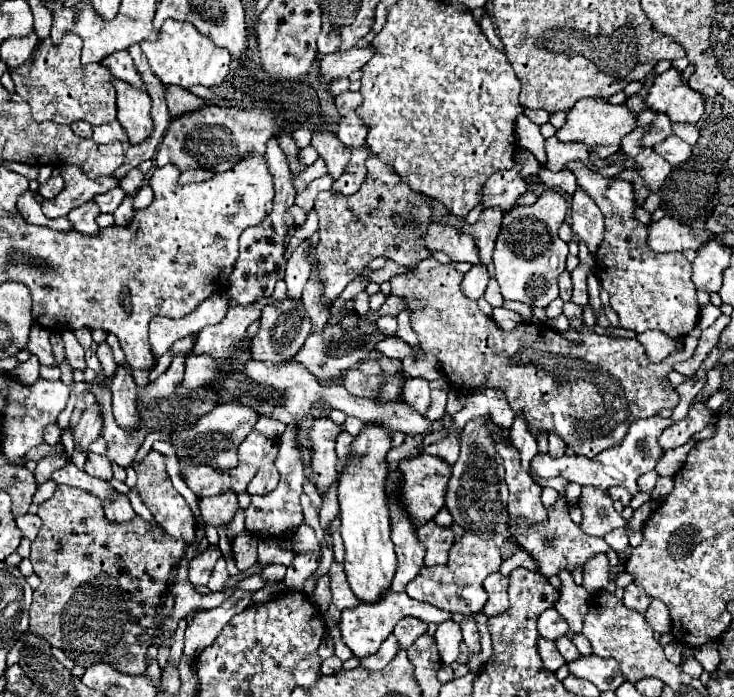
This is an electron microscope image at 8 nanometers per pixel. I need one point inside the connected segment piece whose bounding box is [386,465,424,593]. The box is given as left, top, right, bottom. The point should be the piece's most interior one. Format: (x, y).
(410, 553)

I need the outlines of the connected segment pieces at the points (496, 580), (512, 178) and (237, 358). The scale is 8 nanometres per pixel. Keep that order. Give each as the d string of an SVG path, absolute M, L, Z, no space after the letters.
M492 573L484 581L484 589L488 593L488 603L484 605L484 615L500 615L508 611L510 601L508 601L508 577L500 573Z
M516 167L498 171L482 187L482 205L484 209L498 207L500 211L508 211L522 193L526 193L526 181L518 175Z
M280 281L280 283L276 283L276 289L274 289L274 293L272 293L270 297L266 297L266 299L256 299L256 303L250 303L248 307L240 307L240 305L230 307L230 309L228 309L228 315L226 315L220 323L216 323L216 325L212 325L212 327L204 327L204 329L196 335L198 341L196 341L194 353L208 353L208 355L212 355L212 357L216 357L216 359L222 359L222 361L226 361L226 363L232 363L236 369L240 369L240 367L244 365L244 361L250 359L246 327L248 327L250 323L254 323L254 321L260 319L262 307L282 303L284 299L288 299L288 295L286 295L286 283Z

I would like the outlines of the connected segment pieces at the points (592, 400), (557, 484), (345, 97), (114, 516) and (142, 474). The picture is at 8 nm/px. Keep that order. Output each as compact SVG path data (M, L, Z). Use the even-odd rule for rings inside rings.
M430 257L422 259L418 267L394 275L390 279L392 295L406 301L406 309L410 311L410 323L420 339L424 353L432 353L438 357L444 375L456 393L470 395L480 387L498 389L504 393L514 415L522 415L526 419L528 429L538 427L556 433L576 455L584 457L596 457L604 449L618 447L634 419L652 417L664 407L674 409L678 405L678 393L670 387L660 385L660 379L666 379L674 363L684 361L692 355L696 341L700 337L698 327L684 339L686 349L682 353L672 353L664 361L652 363L646 357L644 347L638 343L638 339L608 337L594 333L596 315L590 304L583 310L584 325L576 329L580 335L578 343L564 339L562 333L548 327L546 323L520 323L512 331L502 331L488 315L484 315L478 309L476 301L464 297L464 293L460 291L460 281L462 275L452 265L442 265Z
M531 471L530 472L532 477L535 481L543 488L543 487L552 487L556 489L559 493L565 492L565 489L568 485L568 481L564 479L563 477L554 477L554 478L548 478L544 479L541 477L538 477L536 475L536 472Z
M344 91L344 93L340 93L336 97L336 107L338 107L338 111L340 111L342 117L348 115L348 113L352 113L352 111L356 111L360 107L360 103L362 103L362 95L360 93Z
M118 495L116 501L106 503L104 513L106 513L108 521L128 521L128 519L136 517L136 513L134 513L134 509L132 509L126 495Z
M150 451L144 461L140 463L132 463L132 467L136 469L138 473L138 483L136 483L136 491L138 491L138 497L142 499L142 503L152 511L156 523L174 539L182 539L186 541L188 545L194 545L196 543L196 519L192 515L192 509L190 505L184 501L184 497L172 487L172 481L166 473L166 455L158 453L158 451Z

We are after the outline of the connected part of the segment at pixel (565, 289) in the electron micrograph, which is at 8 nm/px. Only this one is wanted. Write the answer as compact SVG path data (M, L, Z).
M562 273L560 279L558 279L558 285L560 285L560 299L562 299L562 301L570 301L570 295L572 295L570 273Z

